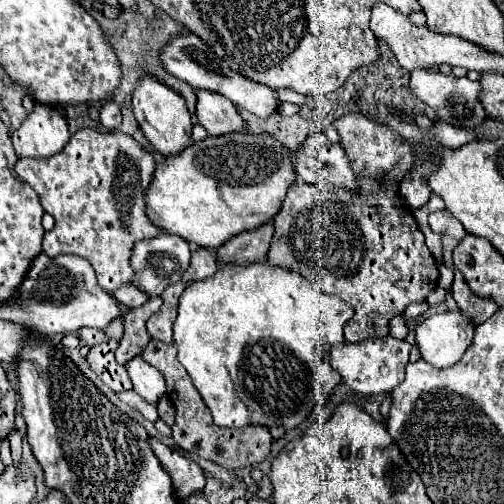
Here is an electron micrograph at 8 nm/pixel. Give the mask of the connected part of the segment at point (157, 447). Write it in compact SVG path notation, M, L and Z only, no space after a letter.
M151 438L151 448L161 462L163 470L171 476L173 480L173 490L177 492L177 500L183 500L183 496L193 494L195 490L201 490L205 486L205 476L203 470L189 458L173 452L169 446L165 446L161 440Z

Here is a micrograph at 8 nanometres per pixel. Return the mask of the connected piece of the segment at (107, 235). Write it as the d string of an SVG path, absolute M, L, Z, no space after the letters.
M77 130L59 156L51 156L49 160L17 160L15 172L39 194L43 210L55 218L55 228L43 236L43 252L47 256L75 254L89 260L95 268L99 286L107 292L115 292L123 284L133 282L133 244L137 240L161 236L161 228L157 228L145 212L145 194L155 172L155 160L147 150L143 150L131 136L123 132L99 134L95 130Z

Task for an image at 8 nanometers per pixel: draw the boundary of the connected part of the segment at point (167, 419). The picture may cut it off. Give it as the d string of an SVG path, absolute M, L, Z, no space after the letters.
M163 396L157 404L157 412L159 412L159 418L167 424L167 426L173 426L175 424L175 410L173 410L173 404L167 396Z

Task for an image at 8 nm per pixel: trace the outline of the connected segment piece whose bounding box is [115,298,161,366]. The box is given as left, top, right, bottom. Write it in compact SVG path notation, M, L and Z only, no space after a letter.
M151 298L147 304L129 310L125 316L125 334L121 338L121 344L115 352L115 360L125 366L129 360L133 360L137 354L143 352L143 348L149 344L149 332L147 332L147 320L159 310L161 298Z

